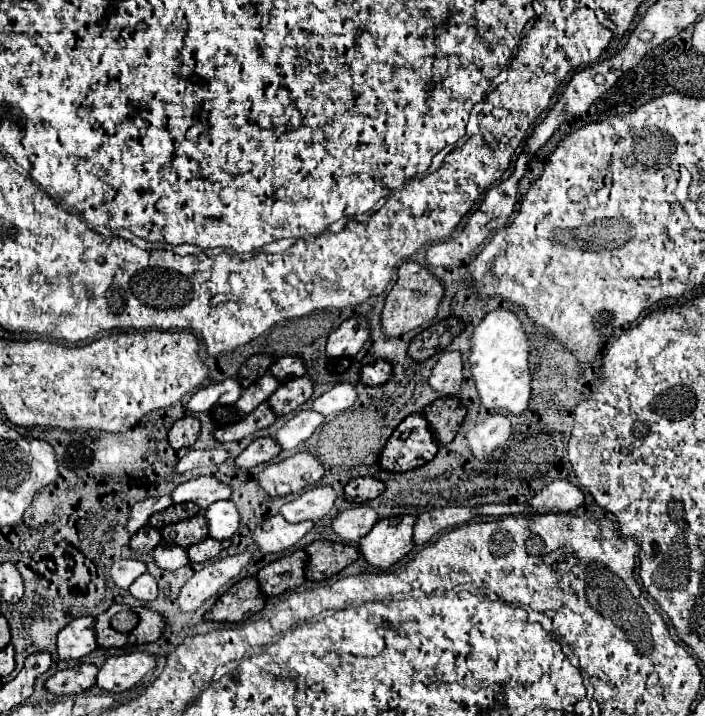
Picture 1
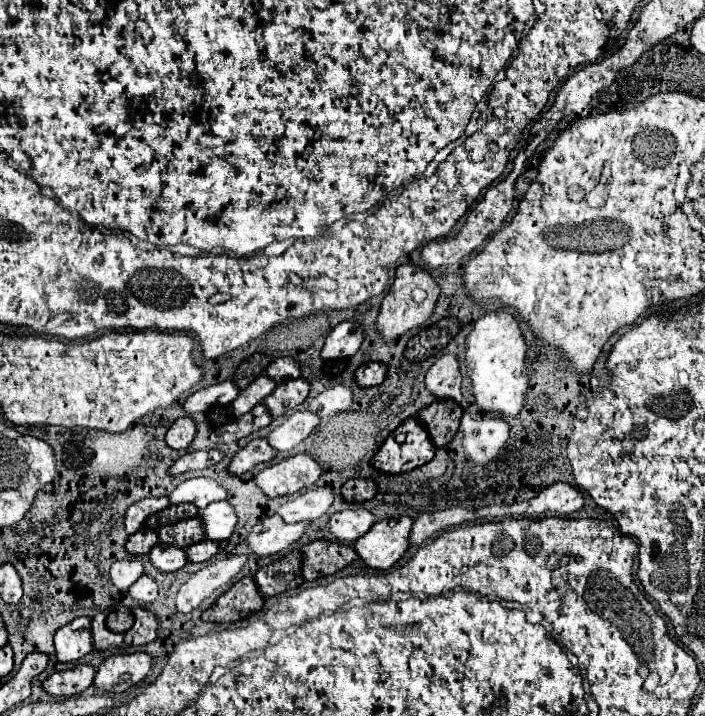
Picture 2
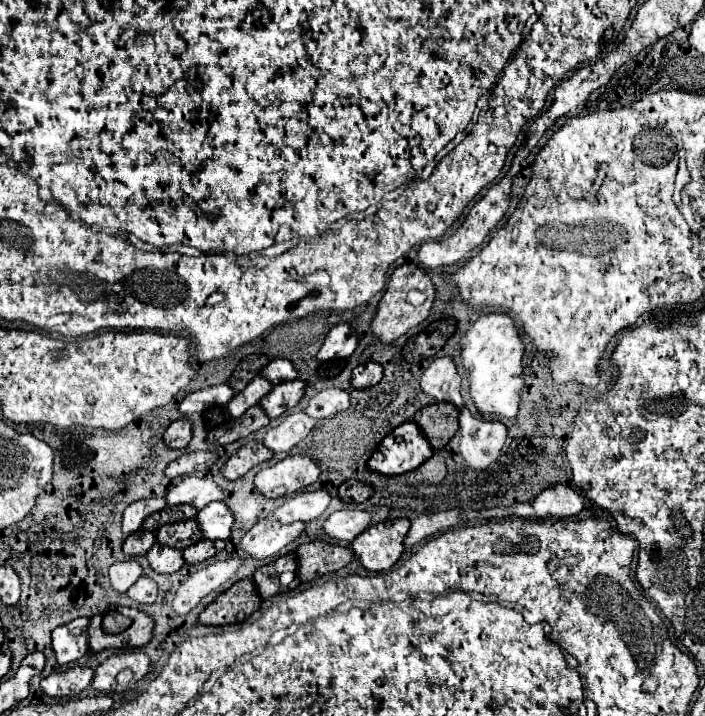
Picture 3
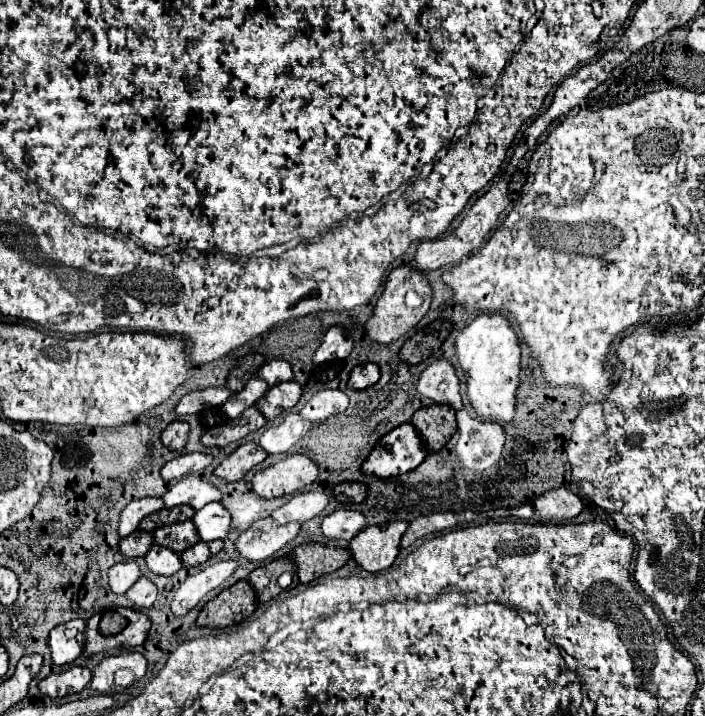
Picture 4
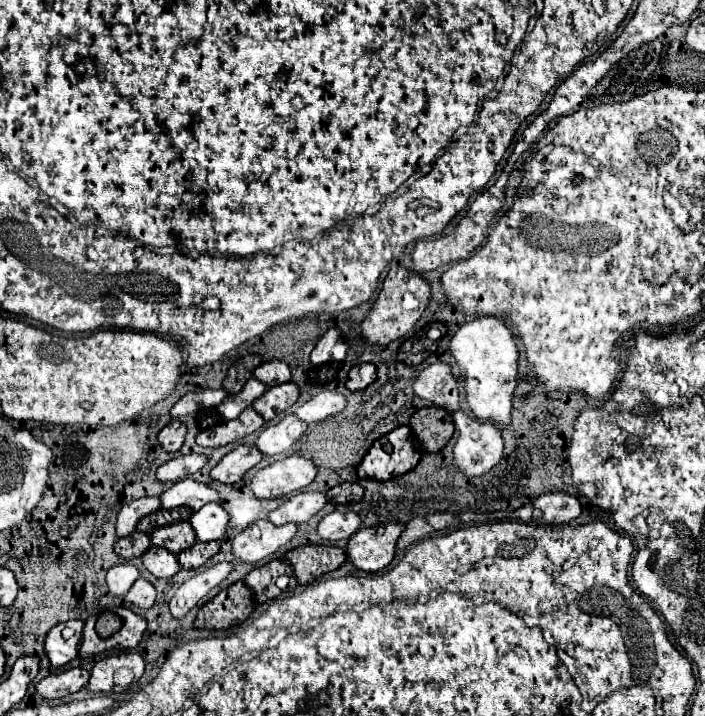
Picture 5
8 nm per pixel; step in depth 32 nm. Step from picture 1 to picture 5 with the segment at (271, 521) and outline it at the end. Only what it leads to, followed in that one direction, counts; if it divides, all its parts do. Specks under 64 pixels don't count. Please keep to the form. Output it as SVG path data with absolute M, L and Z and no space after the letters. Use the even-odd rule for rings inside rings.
M258 520L250 524L244 532L234 536L232 554L238 562L256 564L262 558L274 554L288 540L292 540L294 532L296 532L296 524L274 526L268 520Z

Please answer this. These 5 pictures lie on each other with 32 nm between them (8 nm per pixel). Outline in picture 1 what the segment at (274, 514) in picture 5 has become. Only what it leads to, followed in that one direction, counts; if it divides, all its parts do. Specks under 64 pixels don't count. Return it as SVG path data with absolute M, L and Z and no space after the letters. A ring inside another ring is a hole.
M332 486L308 488L304 494L284 504L284 508L280 508L280 514L288 522L302 522L302 520L316 522L330 512L334 500L336 500L336 492Z

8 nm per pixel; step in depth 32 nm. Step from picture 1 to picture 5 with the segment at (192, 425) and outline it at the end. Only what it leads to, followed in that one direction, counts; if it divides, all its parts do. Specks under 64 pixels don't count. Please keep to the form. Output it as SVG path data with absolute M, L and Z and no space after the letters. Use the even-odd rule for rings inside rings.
M172 420L170 424L166 424L160 434L158 434L158 444L166 450L166 452L178 452L182 442L184 442L184 434L186 434L186 426L178 420Z

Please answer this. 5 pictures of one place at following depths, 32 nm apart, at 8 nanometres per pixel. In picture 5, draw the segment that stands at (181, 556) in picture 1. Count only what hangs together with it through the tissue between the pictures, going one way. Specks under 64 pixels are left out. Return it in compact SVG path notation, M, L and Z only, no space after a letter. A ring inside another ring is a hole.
M148 548L142 556L144 568L154 574L156 578L170 578L180 570L178 558L172 552L166 552L164 548Z

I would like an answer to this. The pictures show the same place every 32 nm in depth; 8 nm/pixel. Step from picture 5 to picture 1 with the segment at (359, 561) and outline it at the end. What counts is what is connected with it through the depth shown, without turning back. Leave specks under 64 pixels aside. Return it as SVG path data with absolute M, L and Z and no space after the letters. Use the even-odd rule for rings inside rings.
M400 516L400 518L388 518L376 522L372 532L360 538L358 552L370 566L382 570L390 568L412 550L414 520L416 520L414 516Z

